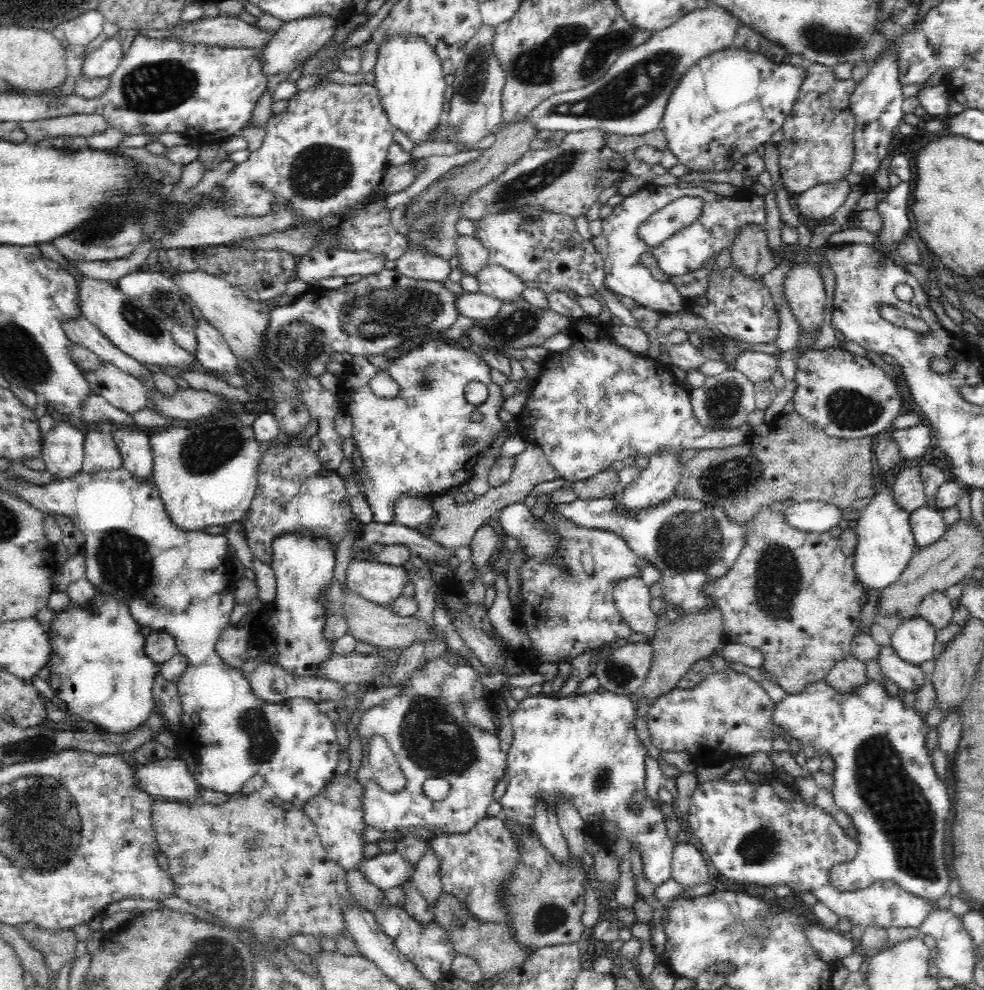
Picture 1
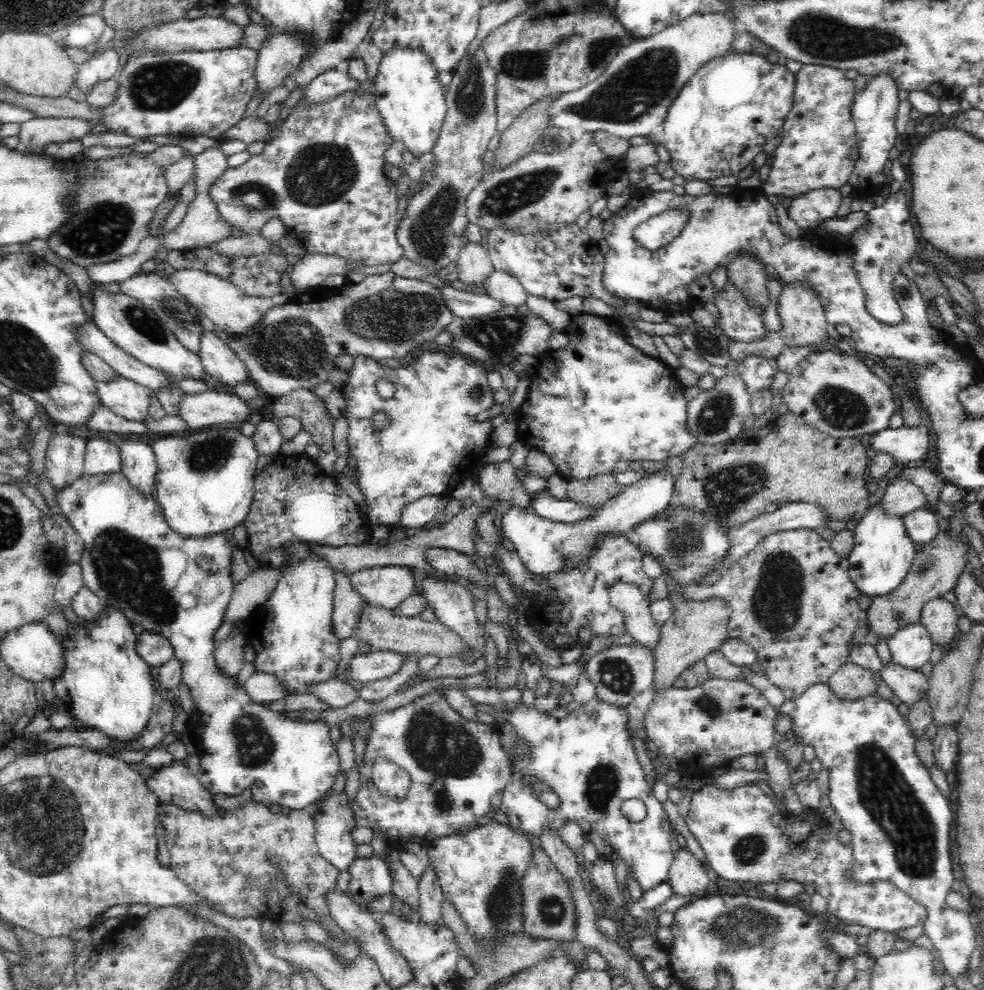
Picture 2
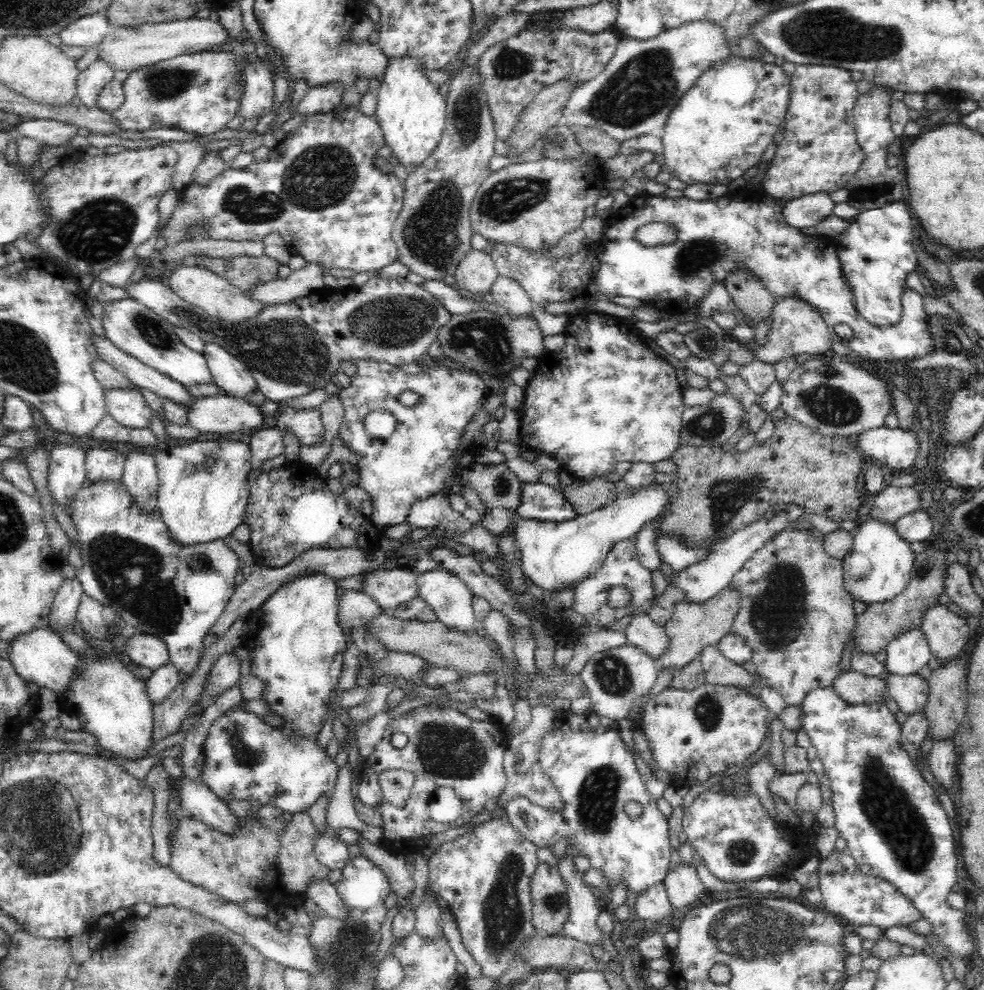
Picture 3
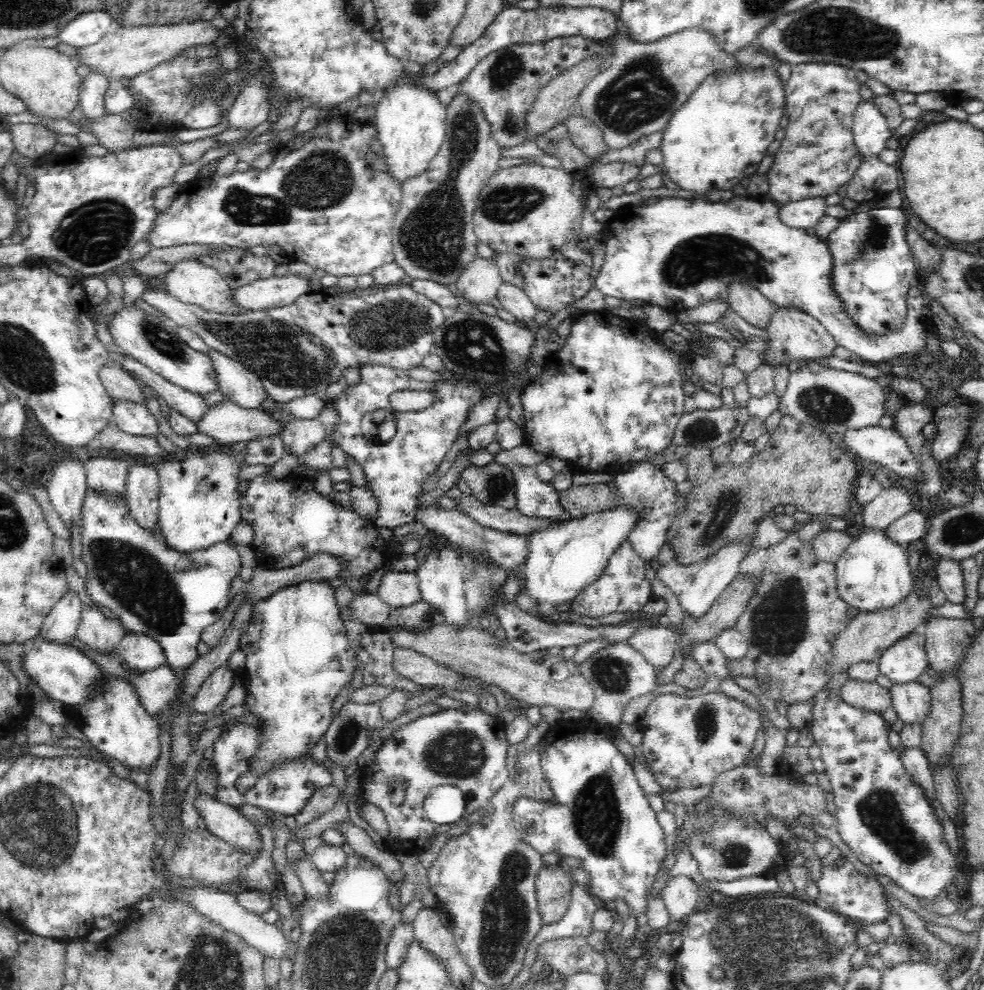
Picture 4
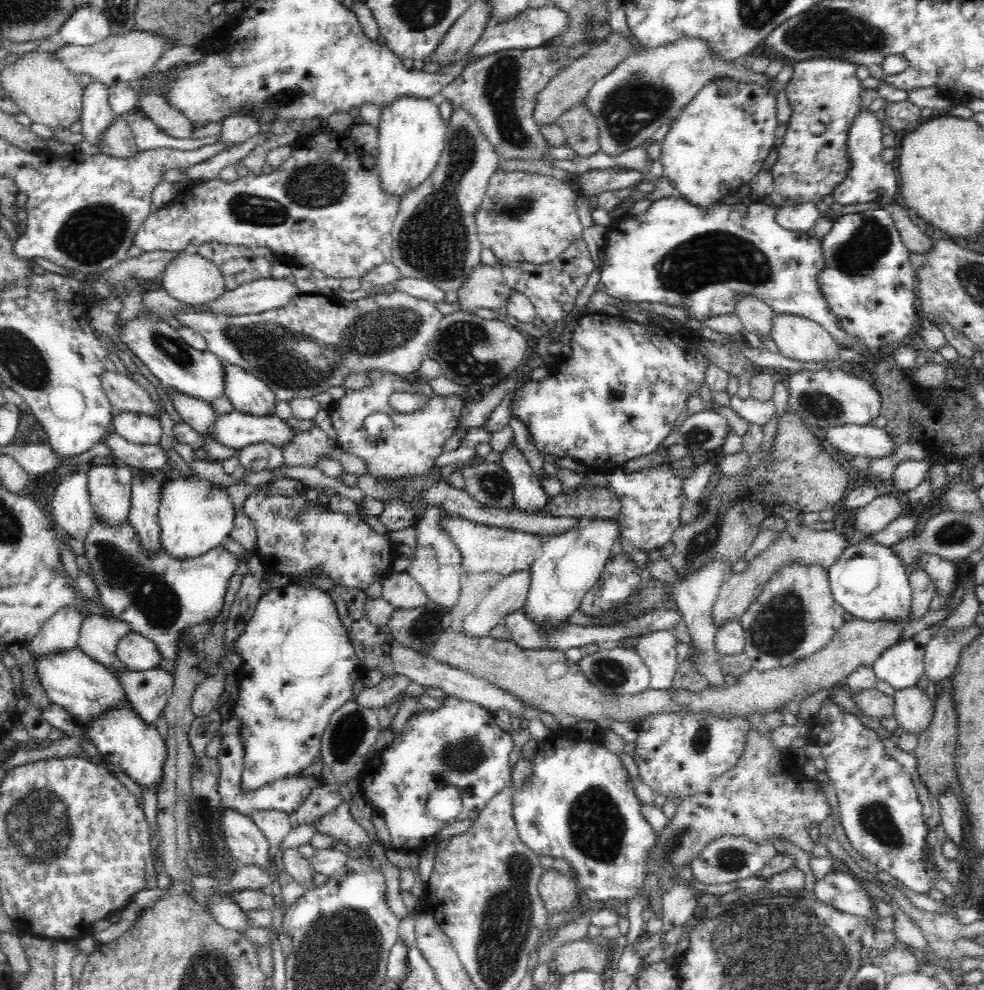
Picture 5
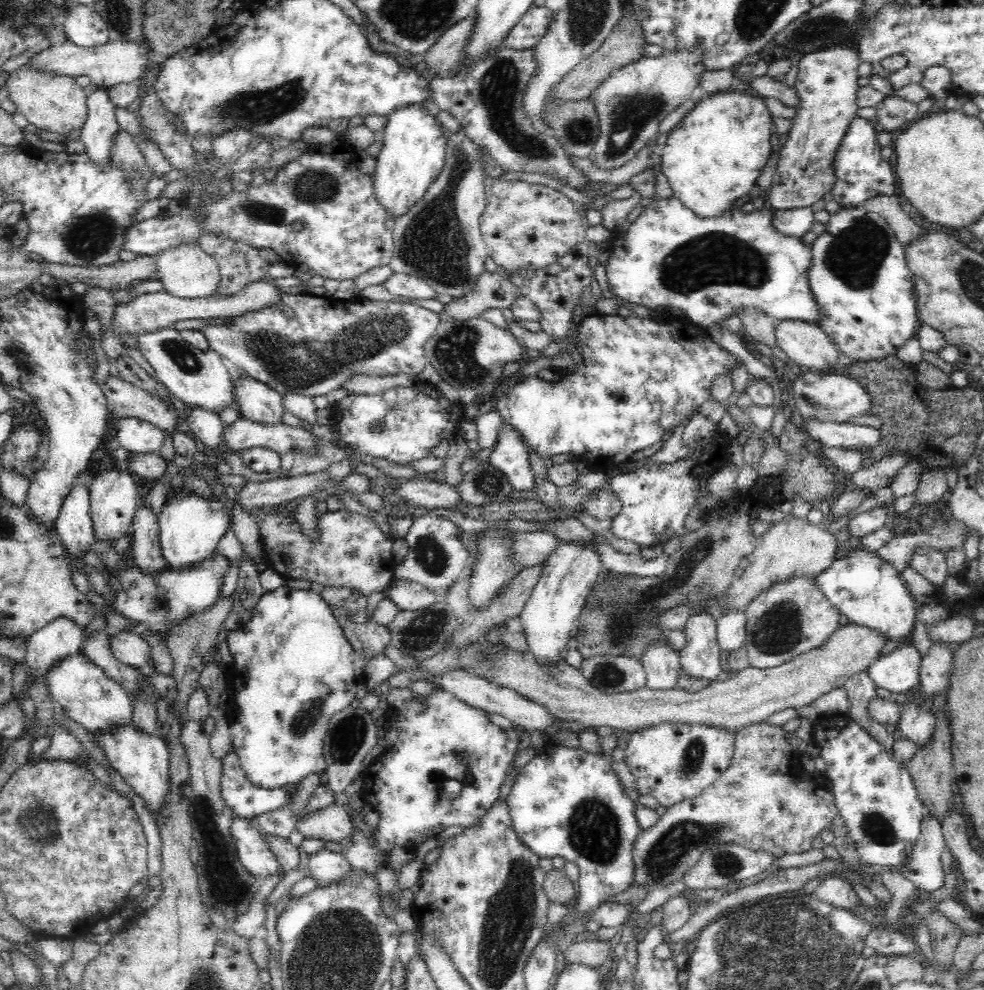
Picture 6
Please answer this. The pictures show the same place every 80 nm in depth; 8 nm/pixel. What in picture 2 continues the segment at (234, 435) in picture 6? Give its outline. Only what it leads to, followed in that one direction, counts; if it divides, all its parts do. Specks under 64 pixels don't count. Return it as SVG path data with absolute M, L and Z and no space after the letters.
M213 389L201 394L187 394L180 402L180 418L193 428L250 422L253 410L245 400L231 392Z

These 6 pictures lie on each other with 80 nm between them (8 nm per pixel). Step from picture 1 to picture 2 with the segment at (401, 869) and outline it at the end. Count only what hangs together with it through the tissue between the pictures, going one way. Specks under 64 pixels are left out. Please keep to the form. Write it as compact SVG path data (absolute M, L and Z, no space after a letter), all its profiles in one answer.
M375 854L373 857L356 858L346 870L350 874L349 899L356 903L362 911L370 913L372 918L379 921L380 916L384 916L384 913L378 914L368 904L374 899L391 894L393 878L391 878L386 861Z

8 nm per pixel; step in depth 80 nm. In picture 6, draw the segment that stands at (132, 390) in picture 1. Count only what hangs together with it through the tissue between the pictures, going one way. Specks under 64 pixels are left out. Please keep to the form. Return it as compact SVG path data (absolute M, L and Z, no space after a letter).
M124 418L117 426L120 446L134 454L158 453L164 444L164 431L150 422Z

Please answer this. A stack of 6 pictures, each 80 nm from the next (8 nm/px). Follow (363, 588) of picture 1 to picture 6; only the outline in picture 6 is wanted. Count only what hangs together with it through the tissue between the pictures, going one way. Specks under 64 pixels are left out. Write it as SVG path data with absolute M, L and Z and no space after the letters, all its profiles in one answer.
M398 578L392 580L392 584L388 586L384 594L400 611L423 609L437 601L436 594L426 587Z

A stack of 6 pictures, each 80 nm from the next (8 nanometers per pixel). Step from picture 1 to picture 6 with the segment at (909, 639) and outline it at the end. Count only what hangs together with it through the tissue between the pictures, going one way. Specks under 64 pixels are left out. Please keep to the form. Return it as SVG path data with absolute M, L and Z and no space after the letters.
M912 645L899 646L884 656L879 656L869 664L867 673L876 688L891 693L906 692L918 685L920 654Z

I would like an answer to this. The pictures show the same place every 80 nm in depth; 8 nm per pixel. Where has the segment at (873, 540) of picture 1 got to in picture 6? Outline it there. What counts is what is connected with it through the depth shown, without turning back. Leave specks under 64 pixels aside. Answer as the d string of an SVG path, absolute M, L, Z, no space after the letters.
M866 550L850 552L842 560L836 559L828 570L823 570L814 580L822 595L850 619L852 624L880 631L886 642L894 641L899 646L910 645L915 626L915 604L908 596L896 569L876 553Z

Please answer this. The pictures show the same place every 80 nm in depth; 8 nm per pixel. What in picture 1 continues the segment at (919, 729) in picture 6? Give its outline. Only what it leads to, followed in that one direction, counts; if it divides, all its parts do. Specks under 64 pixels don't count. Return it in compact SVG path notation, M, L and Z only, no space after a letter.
M890 645L880 649L878 662L882 674L886 680L896 684L900 693L915 694L921 686L924 686L928 676L920 669L920 666L902 660Z

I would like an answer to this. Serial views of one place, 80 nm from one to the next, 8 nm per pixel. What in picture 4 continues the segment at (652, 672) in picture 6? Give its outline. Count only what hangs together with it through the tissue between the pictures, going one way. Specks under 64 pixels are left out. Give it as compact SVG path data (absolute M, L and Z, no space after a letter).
M646 626L638 629L626 642L654 667L655 685L663 684L659 674L672 662L678 648L674 630L669 626Z

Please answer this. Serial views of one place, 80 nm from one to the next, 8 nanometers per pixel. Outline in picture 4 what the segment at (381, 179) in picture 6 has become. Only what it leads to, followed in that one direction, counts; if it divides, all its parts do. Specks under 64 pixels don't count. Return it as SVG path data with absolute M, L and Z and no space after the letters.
M400 81L385 90L375 106L374 122L390 179L398 181L402 186L420 173L427 174L427 166L446 138L446 116L447 109L444 109L437 95L424 87Z

